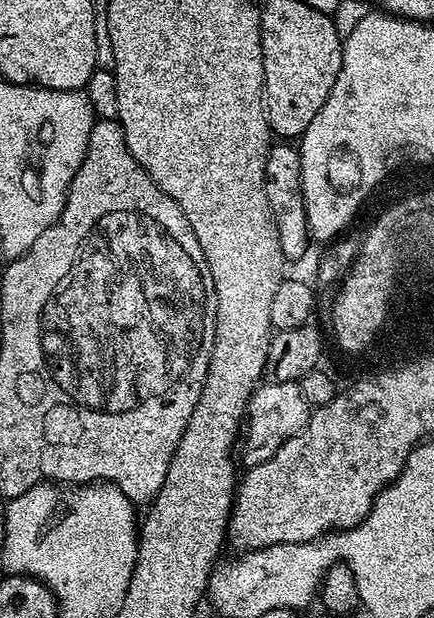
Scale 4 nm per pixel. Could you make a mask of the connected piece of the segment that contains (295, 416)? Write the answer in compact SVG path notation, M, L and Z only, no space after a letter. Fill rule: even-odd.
M264 381L256 385L255 393L247 405L245 429L241 434L241 462L250 468L269 460L285 440L297 436L311 418L313 407L305 400L298 381L272 382Z

